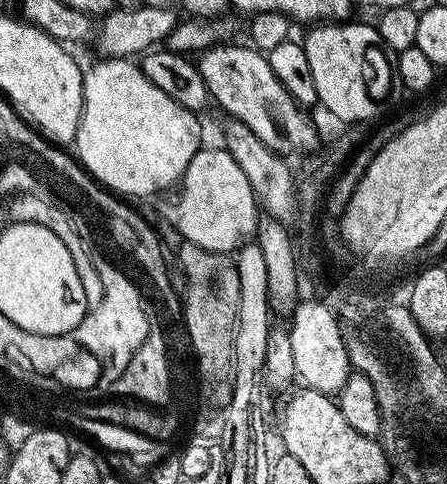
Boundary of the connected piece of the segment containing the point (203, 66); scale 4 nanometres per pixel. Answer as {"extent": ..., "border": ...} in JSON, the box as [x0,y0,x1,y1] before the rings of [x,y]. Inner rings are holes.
{"extent":[198,44,317,156],"border":[[[217,44],[208,47],[199,55],[198,65],[202,80],[206,80],[206,88],[213,103],[217,102],[224,114],[229,118],[237,118],[251,132],[257,136],[262,144],[269,149],[279,152],[281,155],[288,156],[291,150],[302,150],[308,152],[317,145],[316,142],[316,126],[312,123],[312,118],[307,109],[297,106],[296,101],[290,96],[290,92],[286,92],[286,88],[282,88],[282,84],[274,72],[270,72],[270,64],[267,57],[261,51],[253,48],[251,45],[232,46],[236,44]]]}

